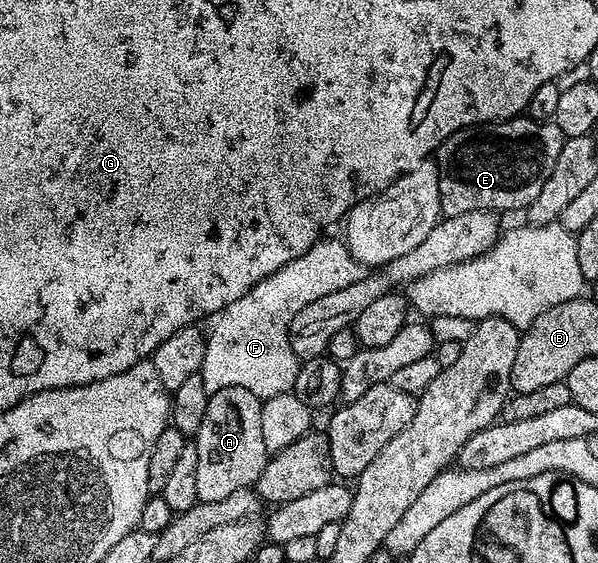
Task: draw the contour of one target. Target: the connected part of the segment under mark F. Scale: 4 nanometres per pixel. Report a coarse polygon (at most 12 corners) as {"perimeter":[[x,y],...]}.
{"perimeter":[[340,237],[212,319],[200,373],[262,400],[292,391],[291,320],[367,273]]}

